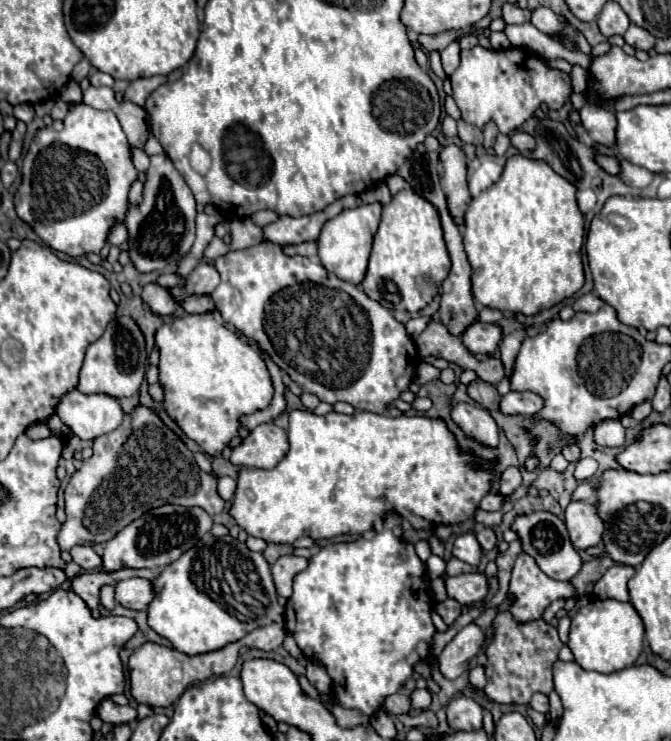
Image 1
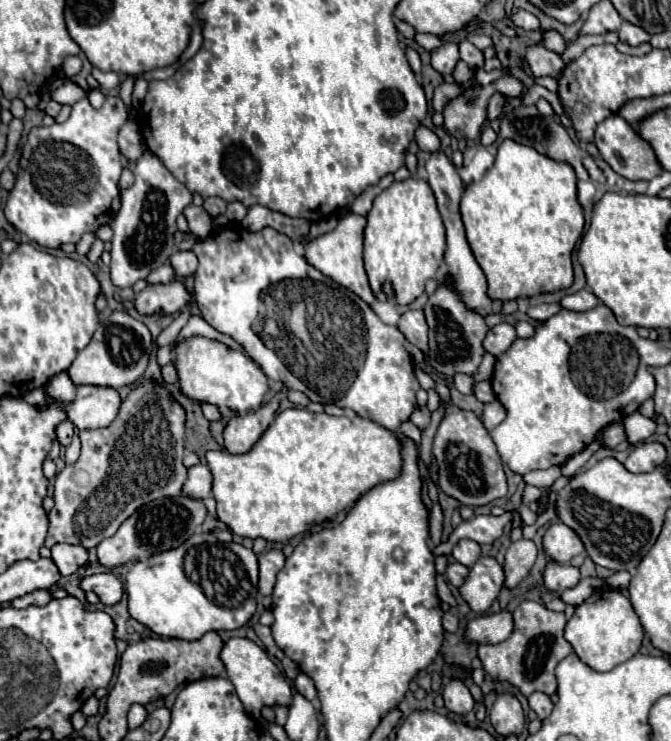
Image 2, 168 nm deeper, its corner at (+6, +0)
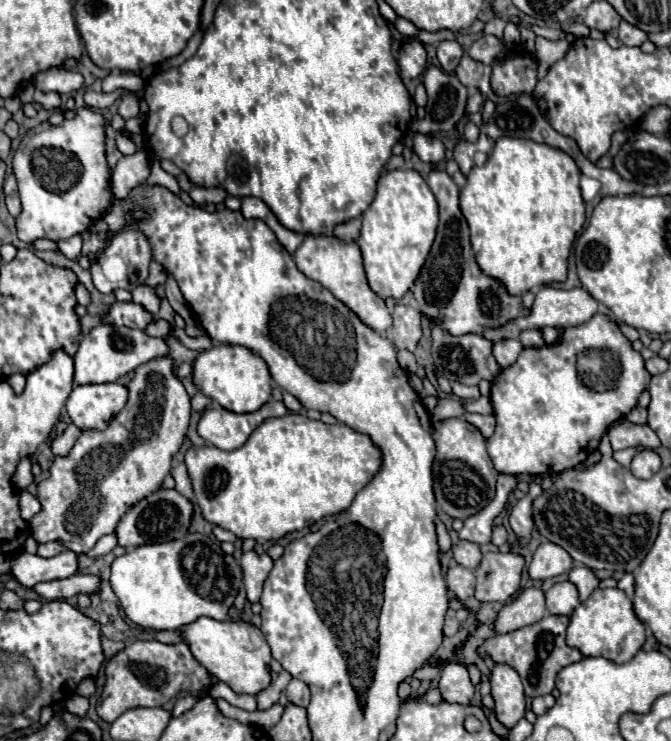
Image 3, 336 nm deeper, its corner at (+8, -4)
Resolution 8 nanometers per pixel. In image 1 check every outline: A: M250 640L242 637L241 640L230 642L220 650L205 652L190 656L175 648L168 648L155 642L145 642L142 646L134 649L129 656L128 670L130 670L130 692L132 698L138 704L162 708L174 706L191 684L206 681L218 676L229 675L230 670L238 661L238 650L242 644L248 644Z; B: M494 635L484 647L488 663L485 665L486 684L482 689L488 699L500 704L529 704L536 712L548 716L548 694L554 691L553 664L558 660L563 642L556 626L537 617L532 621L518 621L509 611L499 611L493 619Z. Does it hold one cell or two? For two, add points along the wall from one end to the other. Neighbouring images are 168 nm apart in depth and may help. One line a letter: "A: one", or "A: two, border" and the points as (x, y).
A: one
B: two, border (547, 695), (536, 691), (529, 699), (529, 703)

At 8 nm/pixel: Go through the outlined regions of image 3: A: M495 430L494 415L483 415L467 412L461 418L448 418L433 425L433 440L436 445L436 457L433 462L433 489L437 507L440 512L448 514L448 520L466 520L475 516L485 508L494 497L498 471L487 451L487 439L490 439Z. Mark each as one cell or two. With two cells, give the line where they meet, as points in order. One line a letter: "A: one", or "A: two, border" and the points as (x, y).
A: two, border (462, 417), (469, 421), (486, 439)

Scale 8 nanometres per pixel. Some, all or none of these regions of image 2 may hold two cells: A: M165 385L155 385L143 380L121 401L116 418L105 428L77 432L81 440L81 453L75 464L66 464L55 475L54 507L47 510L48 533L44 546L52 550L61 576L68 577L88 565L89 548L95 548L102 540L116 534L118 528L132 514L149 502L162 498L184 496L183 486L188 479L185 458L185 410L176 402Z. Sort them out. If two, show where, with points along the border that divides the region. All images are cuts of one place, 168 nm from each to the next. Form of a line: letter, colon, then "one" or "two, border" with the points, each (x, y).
A: two, border (50, 548), (56, 543), (64, 542), (78, 544), (86, 549)

